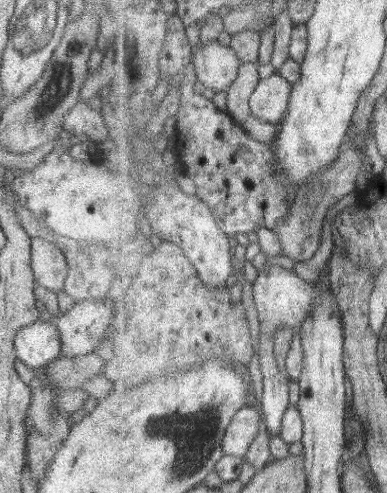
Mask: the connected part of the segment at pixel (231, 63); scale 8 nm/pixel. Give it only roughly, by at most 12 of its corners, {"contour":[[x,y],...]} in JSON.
{"contour":[[212,40],[194,47],[199,79],[228,92],[240,78],[237,50]]}

